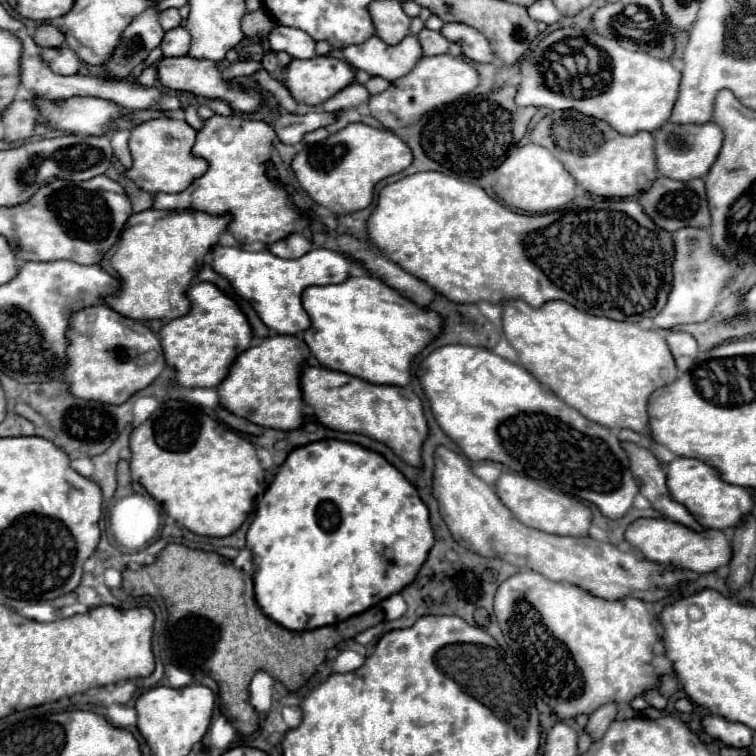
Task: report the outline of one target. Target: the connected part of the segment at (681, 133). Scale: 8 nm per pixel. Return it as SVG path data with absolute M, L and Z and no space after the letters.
M668 121L660 129L656 129L652 137L654 137L654 155L656 155L658 173L678 181L690 181L696 177L704 177L708 173L712 161L716 161L716 153L720 153L724 135L714 121L708 121L704 125L696 125L696 123L678 125Z

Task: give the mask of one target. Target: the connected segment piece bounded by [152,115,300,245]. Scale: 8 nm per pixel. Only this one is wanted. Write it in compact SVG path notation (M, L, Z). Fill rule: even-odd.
M212 115L210 119L204 121L204 127L196 133L196 143L192 147L192 155L194 157L204 157L208 163L208 171L204 175L200 175L198 179L194 179L190 183L190 187L182 193L170 195L170 193L156 193L154 195L154 209L164 209L164 211L178 211L178 209L194 209L194 211L202 211L208 215L230 215L230 223L228 223L228 233L232 233L232 237L246 245L246 243L274 243L280 241L284 237L288 237L294 231L294 223L300 221L300 217L296 217L296 209L292 209L292 205L288 205L288 191L282 185L276 185L274 181L268 181L266 177L266 165L272 159L272 141L276 139L274 129L264 123L264 121L254 121L248 117L240 117L240 115L230 115L230 117L222 117L222 115Z

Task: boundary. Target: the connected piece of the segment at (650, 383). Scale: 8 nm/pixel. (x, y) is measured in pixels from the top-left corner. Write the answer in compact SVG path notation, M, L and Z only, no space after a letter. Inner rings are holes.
M512 299L512 301L506 301L502 305L502 331L504 331L504 337L508 339L508 343L518 351L520 355L520 363L522 367L532 373L544 387L548 387L552 393L556 393L564 403L568 403L570 407L578 409L586 419L594 421L594 423L600 423L604 427L610 427L610 429L622 429L622 427L630 427L634 431L648 431L648 413L646 413L646 405L648 405L648 393L652 393L652 389L658 389L660 385L668 385L668 381L674 381L676 375L678 375L678 369L676 369L676 363L672 359L672 353L668 349L668 345L664 347L664 337L662 333L658 331L646 331L642 327L638 327L636 323L630 323L630 321L614 321L614 319L608 319L608 317L596 317L596 315L590 315L590 313L584 313L580 309L576 309L574 305L566 303L566 301L546 301L542 307L534 309L530 307L528 303L520 301L520 299Z

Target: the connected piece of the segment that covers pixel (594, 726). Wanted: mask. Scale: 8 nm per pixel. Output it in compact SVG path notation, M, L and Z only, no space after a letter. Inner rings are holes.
M612 701L612 703L606 703L606 705L598 707L598 709L590 715L588 725L586 725L586 731L588 731L590 737L596 741L596 739L600 739L600 737L606 733L608 725L614 721L614 717L616 717L616 703Z

